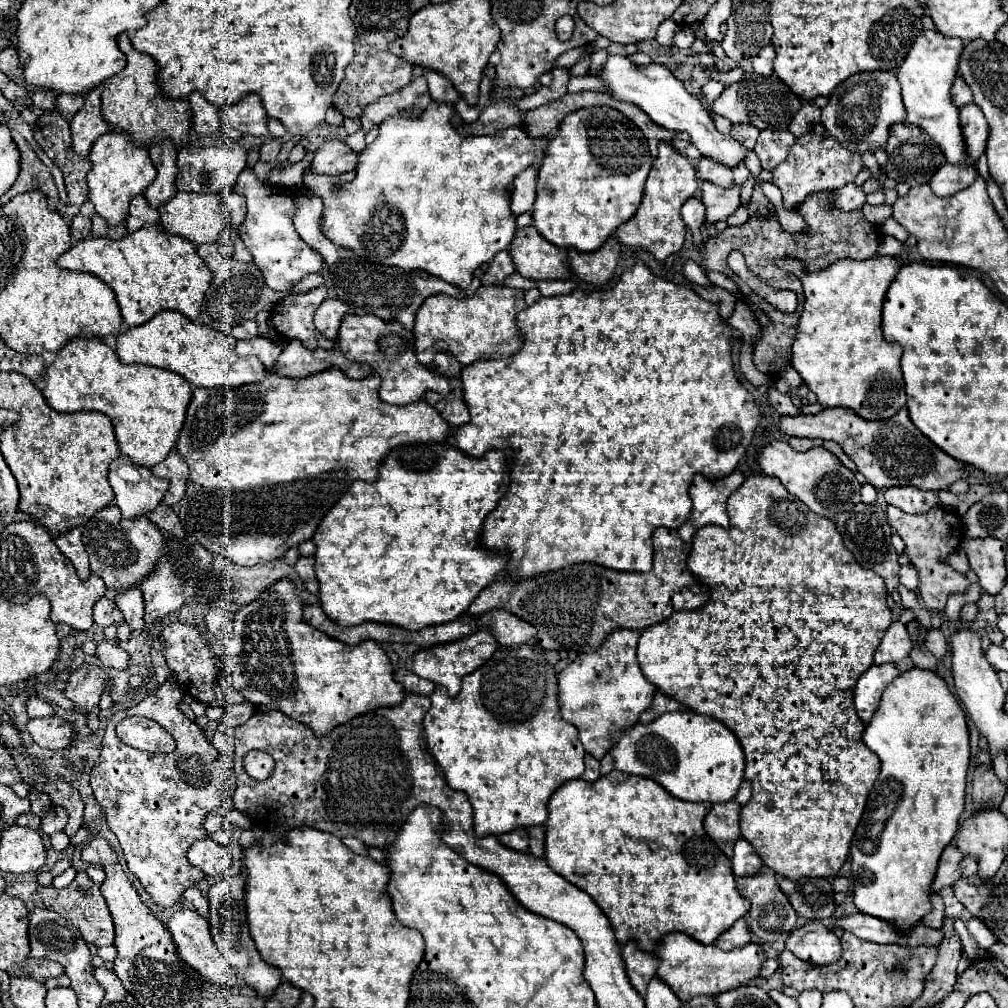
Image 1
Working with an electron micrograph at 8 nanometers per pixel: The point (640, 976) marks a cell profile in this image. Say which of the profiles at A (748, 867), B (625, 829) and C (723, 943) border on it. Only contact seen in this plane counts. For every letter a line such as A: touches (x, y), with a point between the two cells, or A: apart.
A: apart
B: touches (636, 946)
C: apart

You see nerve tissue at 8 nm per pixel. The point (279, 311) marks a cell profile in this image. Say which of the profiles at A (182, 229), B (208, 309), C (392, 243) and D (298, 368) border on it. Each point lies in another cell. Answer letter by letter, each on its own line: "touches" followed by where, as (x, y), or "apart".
A: apart
B: touches (280, 300)
C: apart
D: touches (302, 343)

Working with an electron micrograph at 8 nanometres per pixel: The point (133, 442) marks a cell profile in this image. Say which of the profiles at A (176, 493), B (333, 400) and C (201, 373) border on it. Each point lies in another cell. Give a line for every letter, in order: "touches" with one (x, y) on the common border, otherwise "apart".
A: touches (162, 460)
B: touches (184, 418)
C: touches (153, 366)

